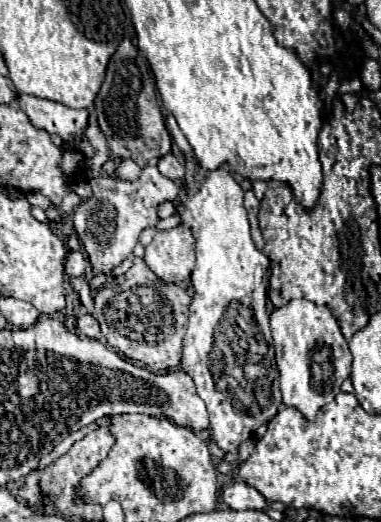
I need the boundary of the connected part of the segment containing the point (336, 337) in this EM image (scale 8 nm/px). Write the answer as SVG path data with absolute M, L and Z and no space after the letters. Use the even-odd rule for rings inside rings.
M291 299L271 313L271 333L275 339L273 347L283 403L287 407L297 407L313 421L317 411L335 399L341 391L341 383L351 375L353 357L339 323L327 307L319 307L307 299Z

